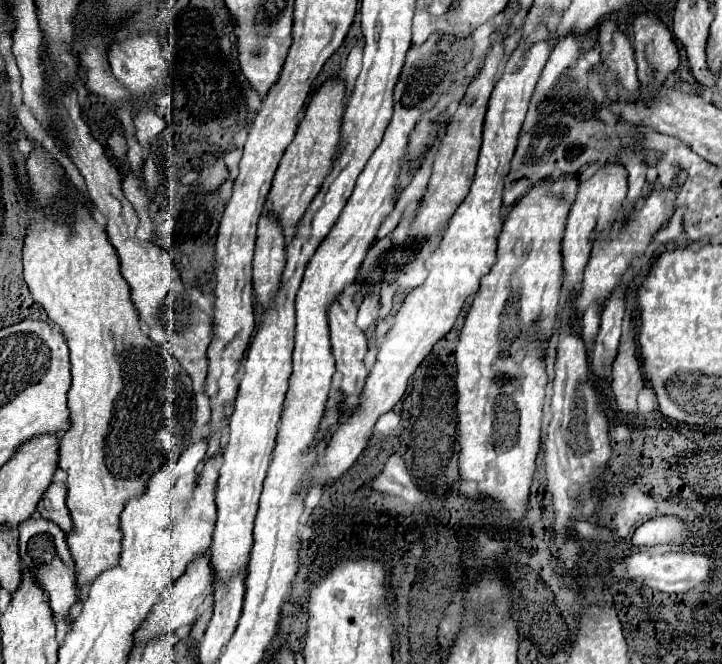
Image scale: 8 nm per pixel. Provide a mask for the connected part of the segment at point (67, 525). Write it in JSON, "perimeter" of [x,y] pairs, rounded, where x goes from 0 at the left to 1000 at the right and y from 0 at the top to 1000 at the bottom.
{"perimeter":[[[86,726],[69,729],[69,735],[58,744],[58,750],[53,756],[53,771],[58,774],[58,780],[72,783],[89,801],[94,801],[100,795],[100,780],[94,774],[94,762],[91,762],[91,729],[86,729]]]}

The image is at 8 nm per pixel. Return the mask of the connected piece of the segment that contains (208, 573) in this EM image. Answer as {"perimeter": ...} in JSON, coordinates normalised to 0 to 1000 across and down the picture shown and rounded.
{"perimeter":[[[285,828],[283,834],[277,834],[277,840],[271,840],[271,846],[266,846],[266,852],[260,852],[260,858],[224,895],[224,904],[211,916],[211,922],[205,925],[205,931],[199,934],[199,940],[194,943],[194,949],[186,955],[186,967],[205,967],[216,958],[233,955],[233,952],[244,952],[252,943],[266,943],[266,937],[271,934],[274,916],[280,913],[280,907],[294,895],[296,889],[296,858],[291,849],[291,828]]]}

